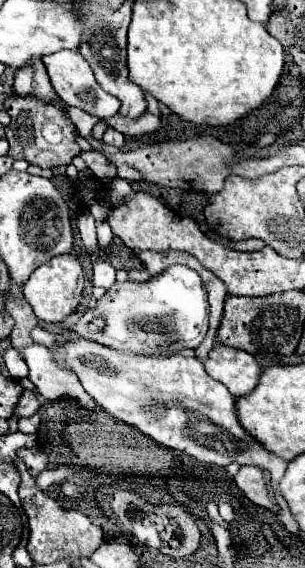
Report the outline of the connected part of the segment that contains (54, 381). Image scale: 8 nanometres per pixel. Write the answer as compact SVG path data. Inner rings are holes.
M32 343L20 349L20 355L24 357L30 373L28 379L36 385L38 393L46 401L56 401L56 399L72 399L78 401L82 407L94 409L96 403L86 391L82 389L80 381L76 375L72 375L70 369L60 367L60 363L54 359L52 349L40 343Z

